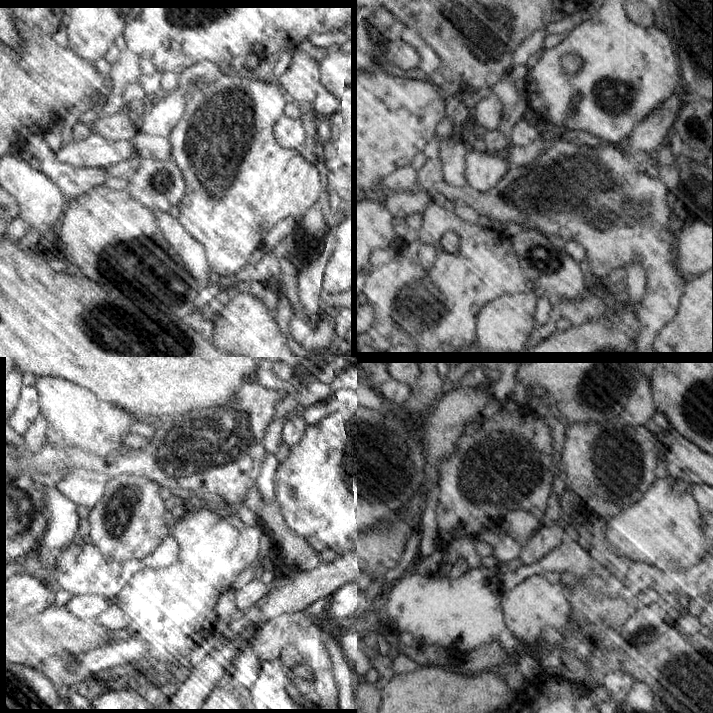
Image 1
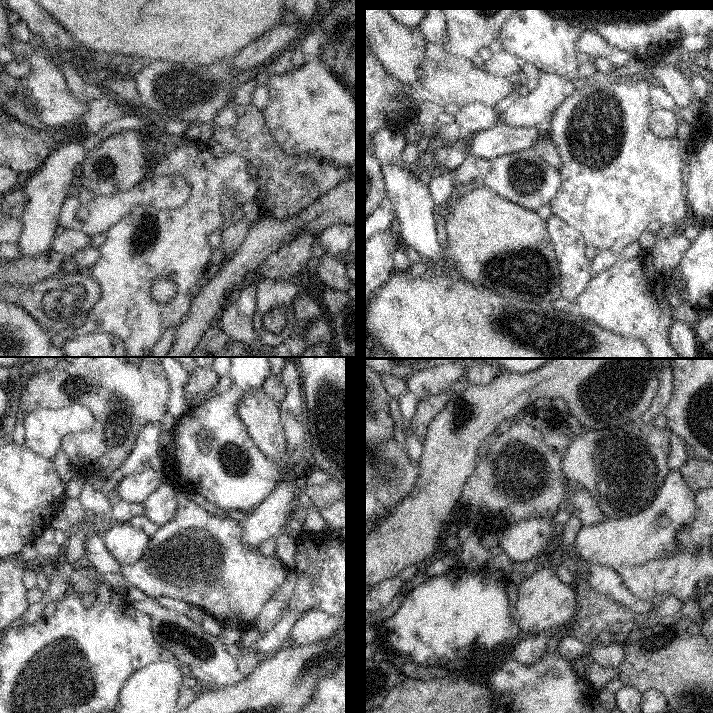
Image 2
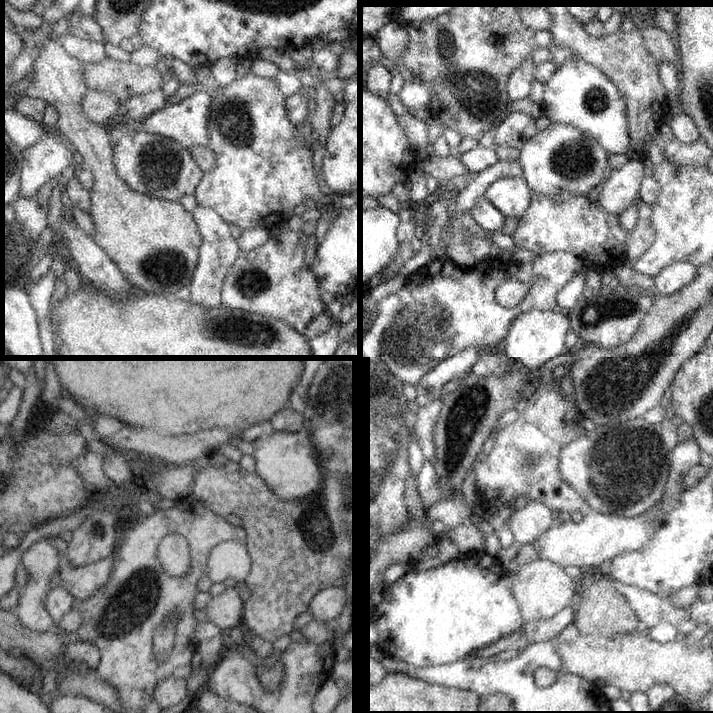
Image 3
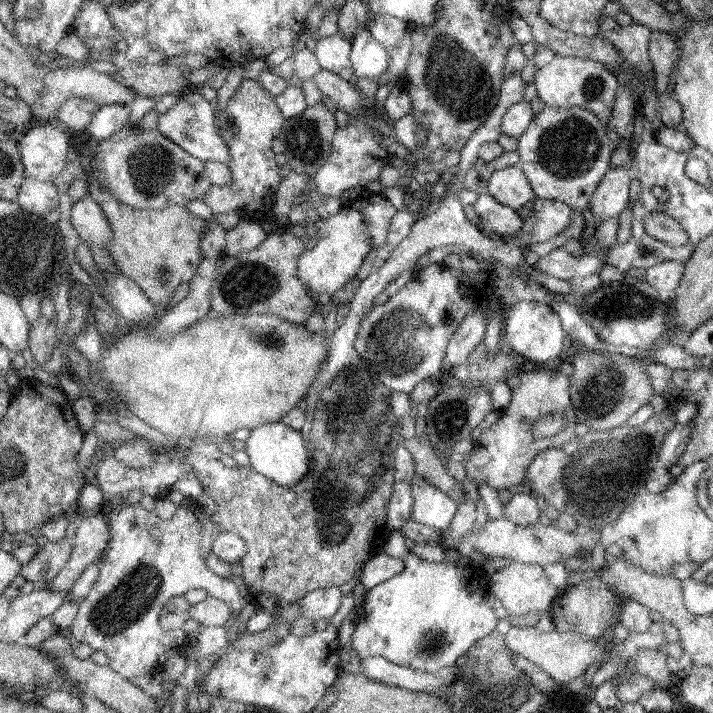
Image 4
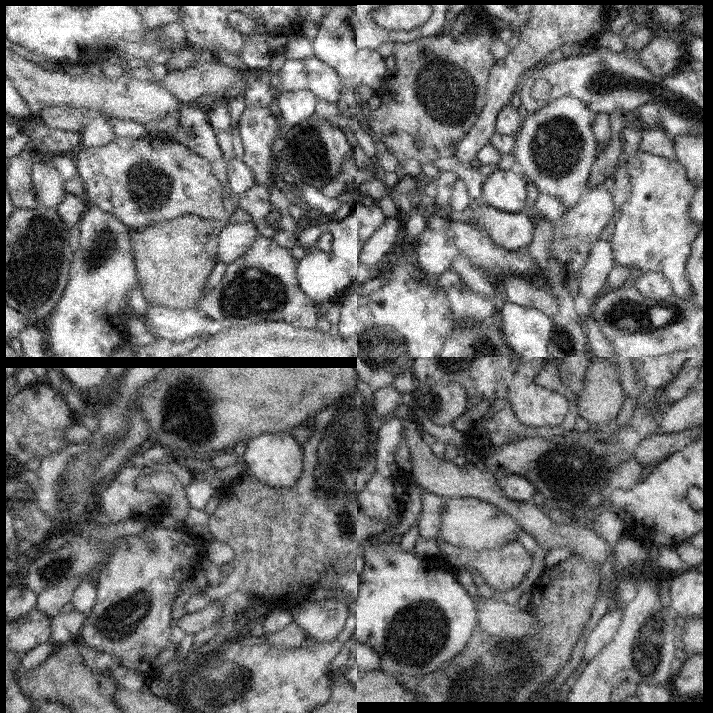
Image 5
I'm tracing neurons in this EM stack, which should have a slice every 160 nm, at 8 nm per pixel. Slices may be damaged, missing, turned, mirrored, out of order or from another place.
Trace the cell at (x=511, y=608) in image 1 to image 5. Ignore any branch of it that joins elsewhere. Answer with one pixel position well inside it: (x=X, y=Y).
(x=503, y=569)

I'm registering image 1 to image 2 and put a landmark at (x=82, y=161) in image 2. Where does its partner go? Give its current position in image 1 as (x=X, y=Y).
(x=90, y=523)

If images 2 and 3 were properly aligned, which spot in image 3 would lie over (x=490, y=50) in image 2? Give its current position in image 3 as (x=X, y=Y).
(x=129, y=39)

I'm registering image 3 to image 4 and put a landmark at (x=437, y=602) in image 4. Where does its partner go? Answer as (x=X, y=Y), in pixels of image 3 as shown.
(x=450, y=599)

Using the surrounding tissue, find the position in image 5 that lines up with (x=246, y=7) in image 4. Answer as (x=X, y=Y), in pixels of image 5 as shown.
(x=252, y=13)

